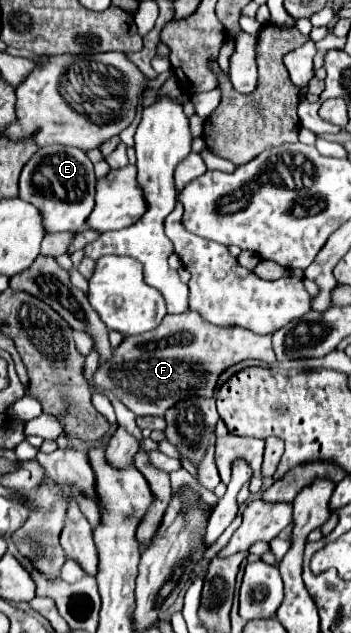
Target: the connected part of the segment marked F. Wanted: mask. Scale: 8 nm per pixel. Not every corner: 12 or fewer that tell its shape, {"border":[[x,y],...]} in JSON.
{"border":[[195,311],[127,335],[93,373],[135,415],[211,397],[271,335]]}

